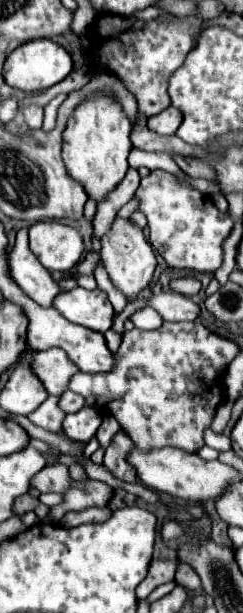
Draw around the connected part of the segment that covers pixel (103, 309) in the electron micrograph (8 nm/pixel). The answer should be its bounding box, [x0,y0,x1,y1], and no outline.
[53,288,115,332]

